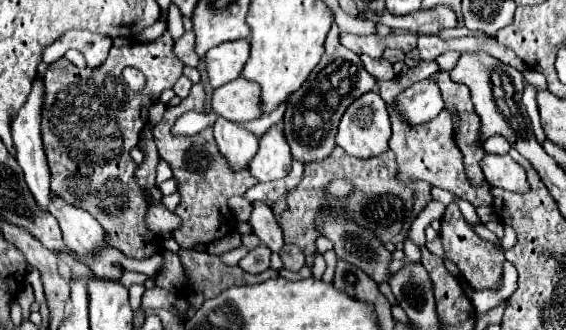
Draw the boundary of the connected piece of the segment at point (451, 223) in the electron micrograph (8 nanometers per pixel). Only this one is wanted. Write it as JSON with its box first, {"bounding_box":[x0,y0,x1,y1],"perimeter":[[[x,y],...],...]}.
{"bounding_box":[440,203,503,289],"perimeter":[[[457,203],[449,204],[443,217],[440,220],[440,233],[443,239],[443,247],[445,247],[445,255],[449,261],[453,261],[457,265],[457,269],[461,271],[461,275],[467,279],[467,283],[475,289],[497,289],[501,285],[503,279],[503,251],[497,251],[491,243],[483,239],[479,239],[479,235],[471,229],[471,225],[463,219]]]}

